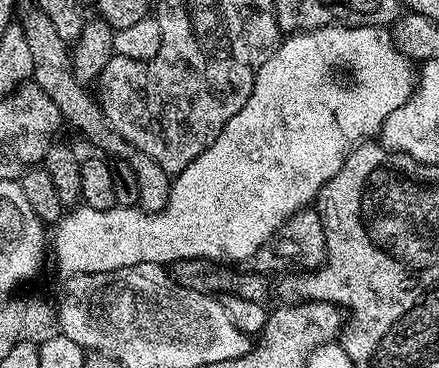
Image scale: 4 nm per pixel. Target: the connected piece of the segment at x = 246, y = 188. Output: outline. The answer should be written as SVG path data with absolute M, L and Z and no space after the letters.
M337 22L315 28L309 32L297 32L289 35L277 46L274 54L270 54L270 58L266 58L266 62L262 62L254 82L254 90L250 94L250 98L246 98L246 106L242 106L242 110L238 110L238 114L234 114L234 118L230 118L230 122L226 122L226 126L218 134L218 138L214 138L214 142L206 151L198 154L198 158L194 158L194 162L190 162L190 166L175 173L170 198L162 210L145 212L139 206L134 208L117 206L106 210L94 210L87 206L76 206L61 215L54 228L56 231L56 260L60 263L61 270L68 276L77 276L80 272L122 270L126 266L138 266L142 262L173 266L172 264L178 263L179 260L251 261L256 251L265 247L294 213L309 207L315 201L322 186L326 186L326 182L330 182L330 178L334 178L334 174L338 174L338 170L342 170L348 155L359 144L371 141L379 133L380 127L386 122L391 110L400 104L406 95L412 95L418 83L417 69L414 67L413 61L396 47L395 39L389 33L387 36L384 32L387 31L380 26Z

